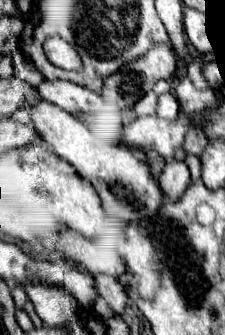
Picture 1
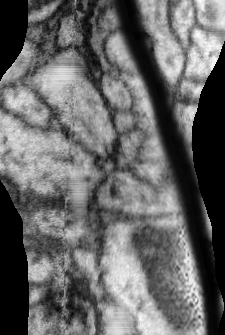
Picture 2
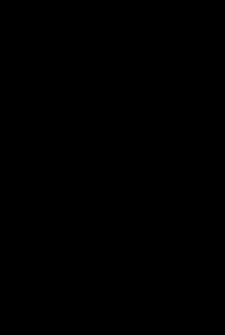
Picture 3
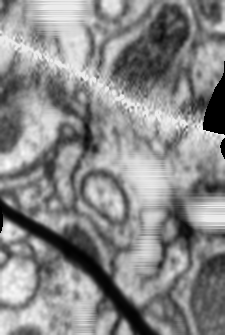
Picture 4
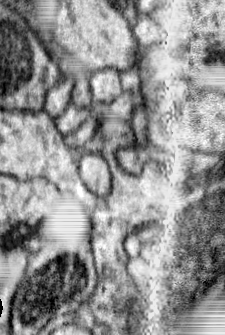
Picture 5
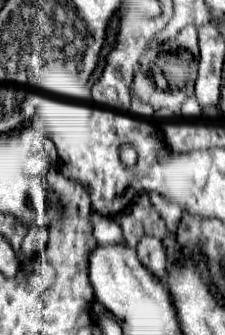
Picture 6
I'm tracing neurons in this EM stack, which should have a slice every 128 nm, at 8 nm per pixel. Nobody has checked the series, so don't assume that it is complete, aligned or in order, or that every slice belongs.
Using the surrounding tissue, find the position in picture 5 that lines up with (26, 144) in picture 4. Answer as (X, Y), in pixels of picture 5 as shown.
(192, 203)

